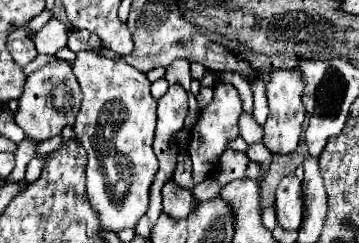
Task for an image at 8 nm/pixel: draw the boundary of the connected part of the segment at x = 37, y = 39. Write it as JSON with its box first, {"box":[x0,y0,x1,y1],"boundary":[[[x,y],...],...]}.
{"box":[34,19,68,55],"boundary":[[[50,19],[36,35],[34,35],[34,45],[38,49],[38,53],[44,55],[56,55],[56,51],[60,51],[66,45],[66,33],[68,27],[64,23],[60,23],[58,19]]]}

